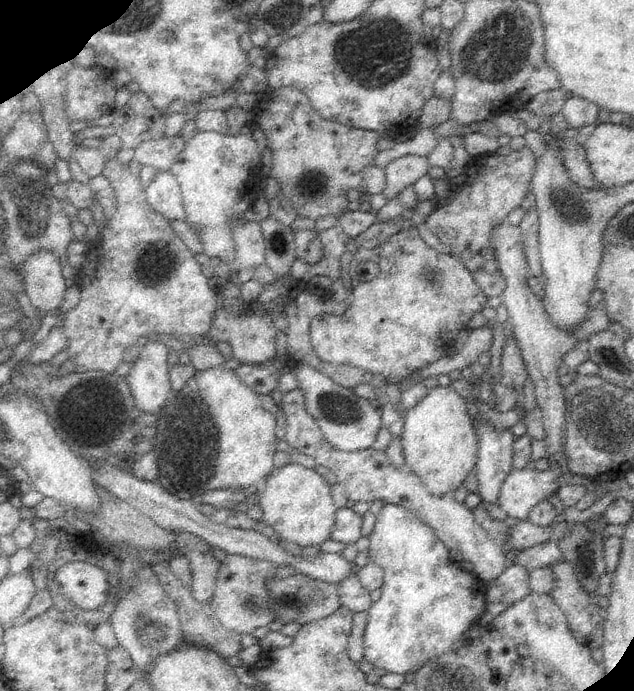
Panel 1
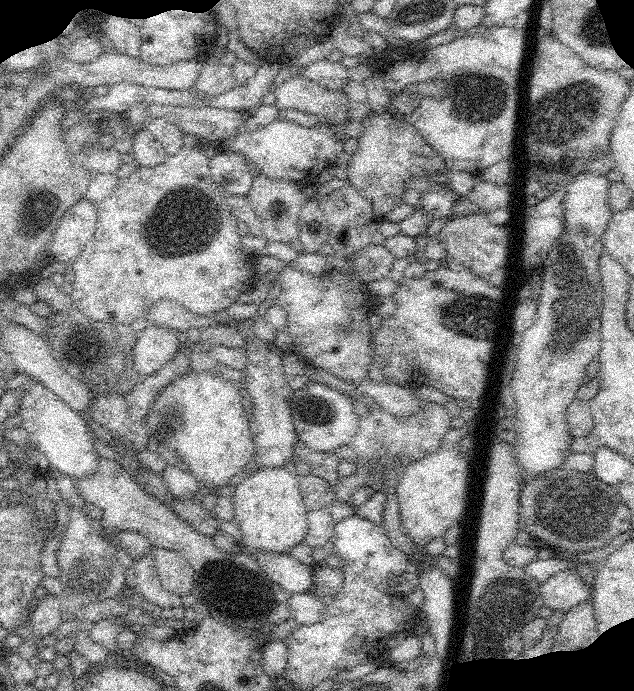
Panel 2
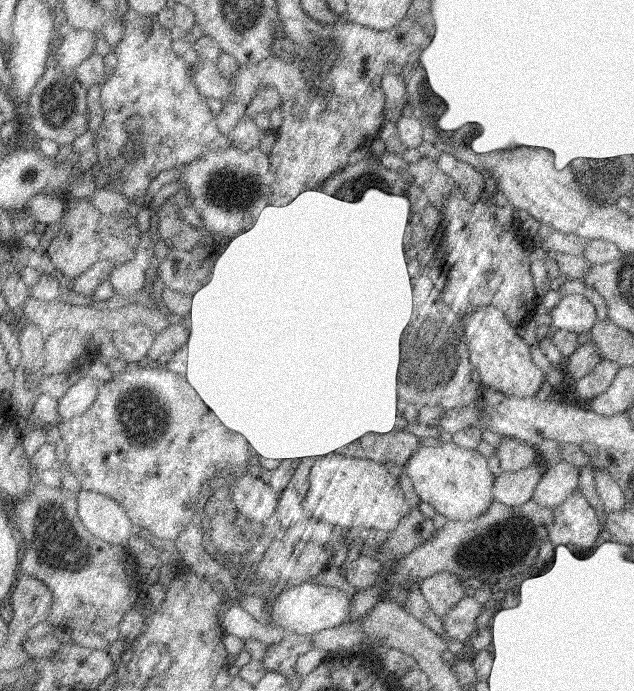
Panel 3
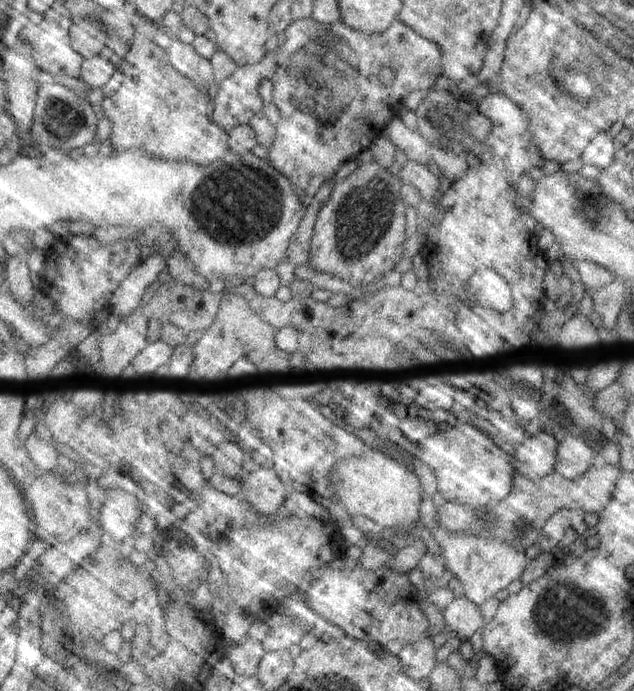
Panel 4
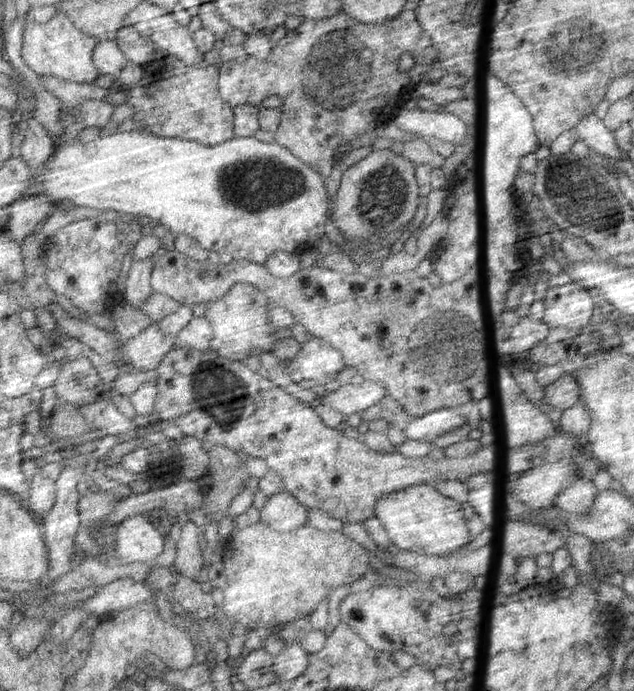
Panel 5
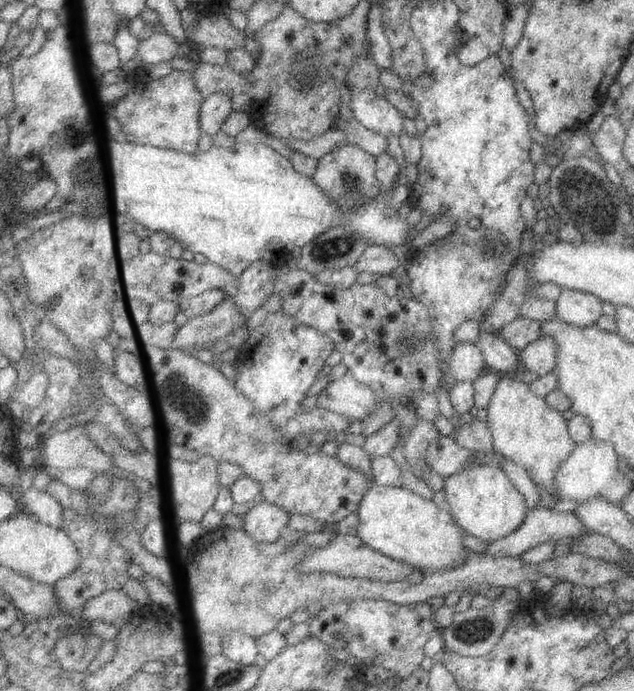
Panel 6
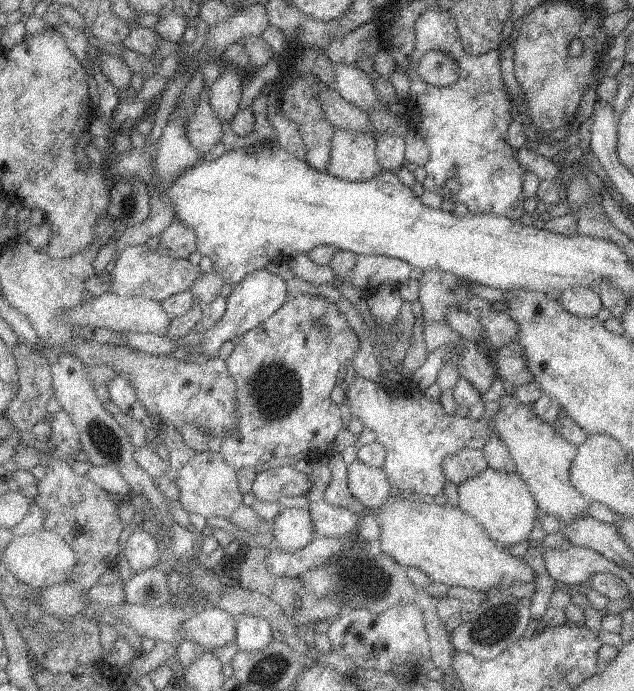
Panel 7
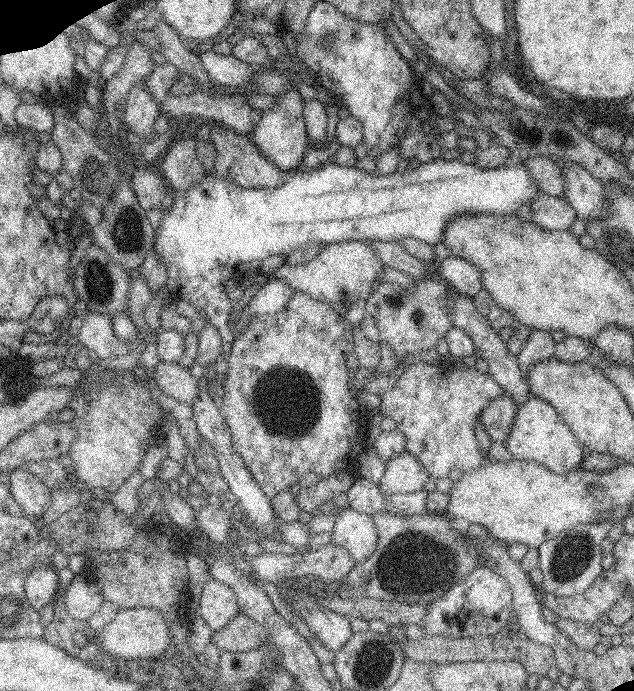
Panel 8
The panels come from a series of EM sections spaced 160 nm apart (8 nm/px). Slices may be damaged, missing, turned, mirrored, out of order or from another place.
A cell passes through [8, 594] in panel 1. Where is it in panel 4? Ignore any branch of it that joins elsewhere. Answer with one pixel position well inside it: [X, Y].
[277, 667]

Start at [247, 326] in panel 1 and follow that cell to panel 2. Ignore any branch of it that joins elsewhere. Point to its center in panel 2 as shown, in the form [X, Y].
[270, 398]

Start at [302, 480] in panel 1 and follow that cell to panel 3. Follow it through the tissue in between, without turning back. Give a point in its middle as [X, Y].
[457, 482]

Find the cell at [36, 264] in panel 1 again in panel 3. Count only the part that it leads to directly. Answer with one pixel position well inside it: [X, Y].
[107, 518]

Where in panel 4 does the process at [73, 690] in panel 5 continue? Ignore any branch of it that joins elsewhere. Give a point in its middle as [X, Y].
[104, 591]

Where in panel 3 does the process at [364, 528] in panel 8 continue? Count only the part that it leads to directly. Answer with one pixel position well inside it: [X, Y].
[258, 499]

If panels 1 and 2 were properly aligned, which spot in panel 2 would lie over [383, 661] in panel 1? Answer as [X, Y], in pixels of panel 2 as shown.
[309, 670]

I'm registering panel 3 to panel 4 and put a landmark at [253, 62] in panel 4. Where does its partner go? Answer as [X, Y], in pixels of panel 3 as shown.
[253, 55]

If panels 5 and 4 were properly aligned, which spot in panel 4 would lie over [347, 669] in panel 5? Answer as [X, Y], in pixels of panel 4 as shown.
[331, 658]

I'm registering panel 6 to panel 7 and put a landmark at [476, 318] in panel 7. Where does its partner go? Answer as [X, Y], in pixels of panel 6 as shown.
[470, 319]

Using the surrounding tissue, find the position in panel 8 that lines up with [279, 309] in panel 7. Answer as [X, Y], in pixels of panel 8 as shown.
[269, 323]

